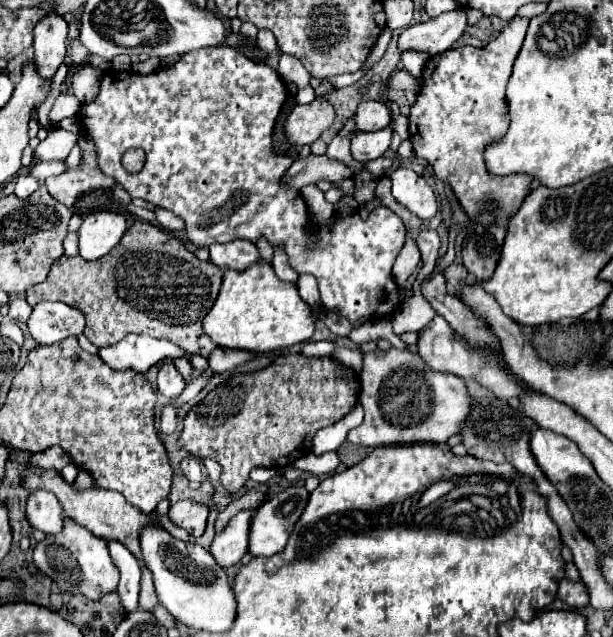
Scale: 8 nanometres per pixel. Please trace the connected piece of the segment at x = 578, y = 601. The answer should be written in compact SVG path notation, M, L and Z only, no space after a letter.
M562 579L558 585L558 597L568 603L570 607L582 609L590 605L590 595L588 595L588 587L584 581L570 581L570 579Z

